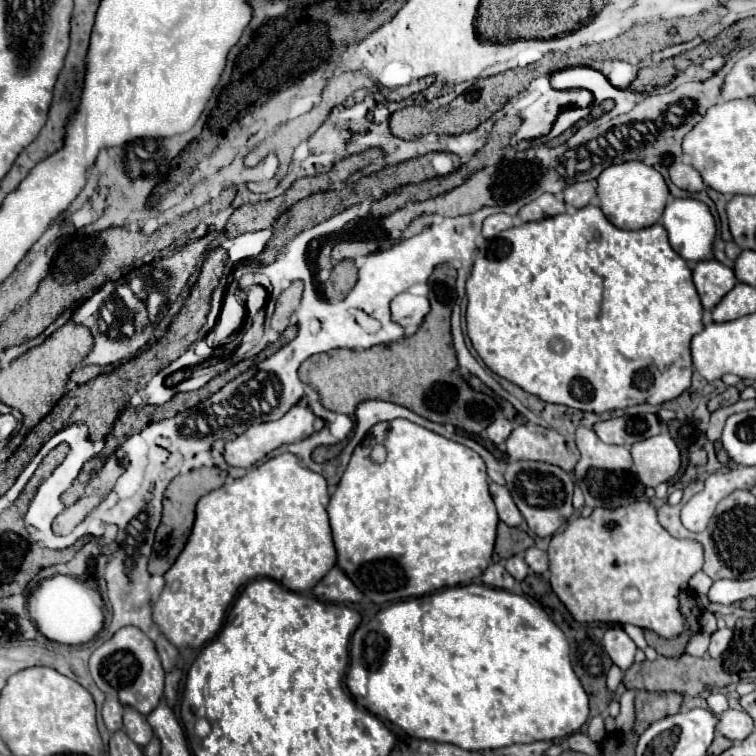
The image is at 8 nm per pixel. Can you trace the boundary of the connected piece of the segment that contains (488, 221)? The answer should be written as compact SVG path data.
M503 212L491 214L491 216L487 216L487 218L483 220L483 230L481 230L481 234L483 234L485 238L493 238L493 236L497 236L499 232L503 232L505 228L511 228L511 226L513 226L513 218L511 218L509 214L503 214Z

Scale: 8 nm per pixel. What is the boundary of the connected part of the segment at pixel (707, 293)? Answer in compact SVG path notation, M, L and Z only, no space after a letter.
M701 260L693 270L693 282L705 310L711 310L737 284L731 268L717 260Z

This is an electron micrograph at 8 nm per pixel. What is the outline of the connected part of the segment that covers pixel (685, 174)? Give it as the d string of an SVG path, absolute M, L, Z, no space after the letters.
M681 162L673 164L669 168L669 178L681 190L687 190L687 192L701 192L701 190L705 190L705 184L703 184L699 172L693 166L689 166L689 164L681 164Z

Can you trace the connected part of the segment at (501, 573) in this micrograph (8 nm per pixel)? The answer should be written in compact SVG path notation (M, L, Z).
M489 564L489 568L483 572L481 580L487 586L495 586L495 588L503 588L503 590L511 590L515 584L513 576L501 564Z

